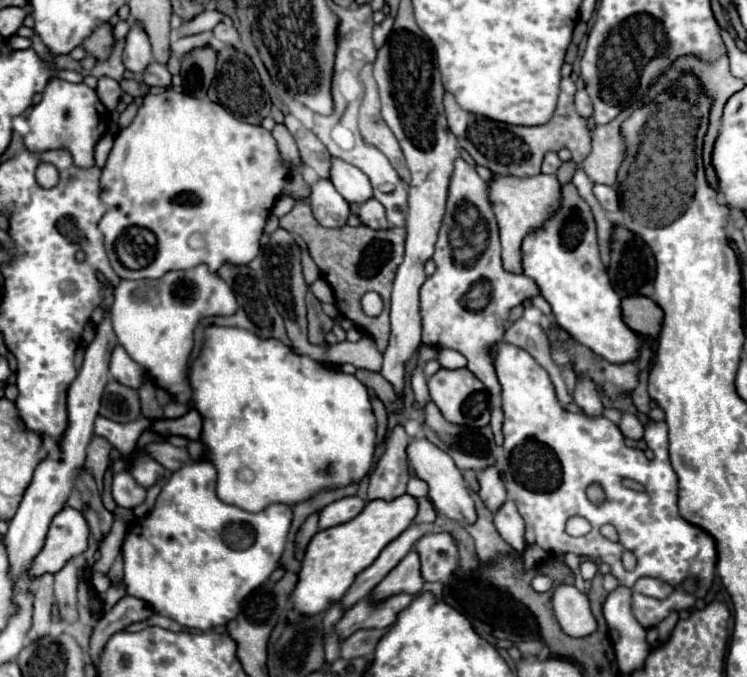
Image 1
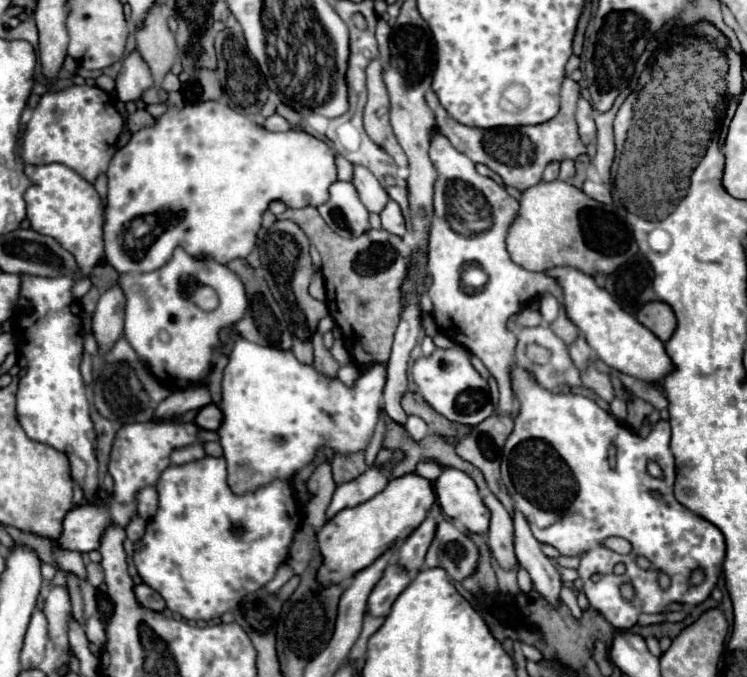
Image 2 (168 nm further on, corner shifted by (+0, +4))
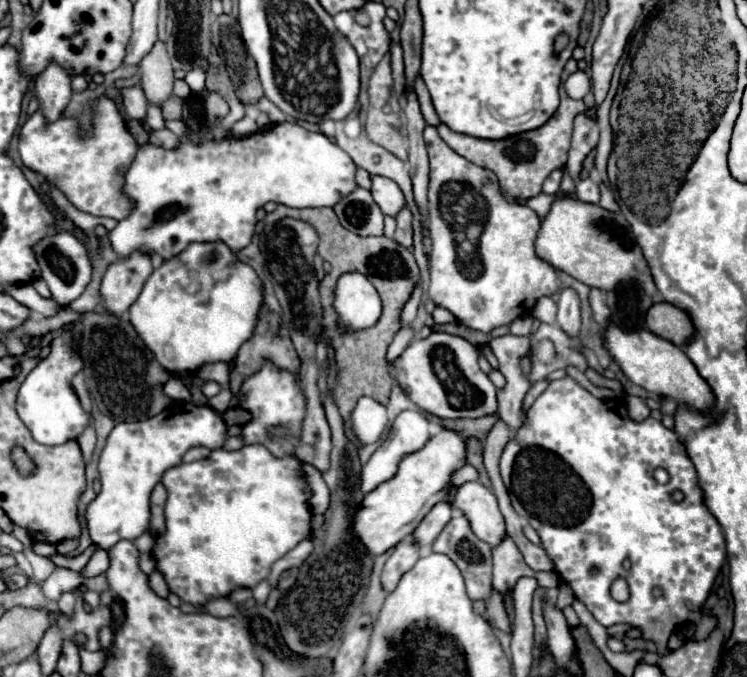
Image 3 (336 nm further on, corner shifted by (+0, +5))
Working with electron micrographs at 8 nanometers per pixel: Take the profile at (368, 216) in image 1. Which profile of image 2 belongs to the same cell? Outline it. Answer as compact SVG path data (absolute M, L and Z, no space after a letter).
M387 201L387 205L379 213L379 217L381 217L381 225L383 225L385 231L395 233L399 237L405 235L405 221L403 221L401 209L399 209L399 205L395 201Z

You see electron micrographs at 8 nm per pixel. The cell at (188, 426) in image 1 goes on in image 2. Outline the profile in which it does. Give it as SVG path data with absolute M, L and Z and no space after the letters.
M215 403L203 407L197 411L197 417L195 417L195 425L199 425L201 429L211 429L211 431L217 431L221 423L221 413L217 409Z

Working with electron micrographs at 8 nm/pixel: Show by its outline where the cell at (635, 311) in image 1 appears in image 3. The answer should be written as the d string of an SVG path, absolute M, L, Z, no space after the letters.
M669 302L653 304L647 312L645 324L653 334L673 342L675 346L685 346L695 332L691 318Z

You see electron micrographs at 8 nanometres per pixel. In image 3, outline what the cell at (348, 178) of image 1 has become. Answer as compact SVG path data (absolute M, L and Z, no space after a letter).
M375 176L371 194L373 194L375 202L379 204L381 212L387 214L387 216L397 216L399 210L405 208L405 196L403 196L401 188L389 178Z

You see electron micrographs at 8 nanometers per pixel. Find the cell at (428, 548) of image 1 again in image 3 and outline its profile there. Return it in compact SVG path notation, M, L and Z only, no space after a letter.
M455 516L451 518L451 522L443 528L443 532L437 536L435 544L433 544L433 550L435 552L443 552L447 556L451 556L455 560L455 564L459 566L463 578L465 578L465 584L467 584L467 596L471 600L487 600L493 592L491 588L491 566L493 566L493 558L491 558L491 552L489 550L489 544L479 540L471 526L469 526L469 520L465 516Z

